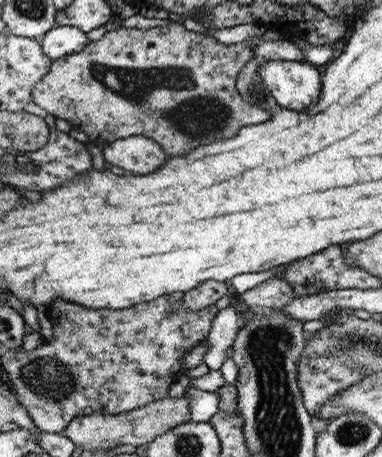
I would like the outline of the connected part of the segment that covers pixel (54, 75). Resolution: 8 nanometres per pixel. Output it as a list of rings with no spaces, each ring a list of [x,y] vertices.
[[[170,24],[150,29],[116,28],[98,40],[89,42],[82,51],[62,56],[51,63],[51,71],[33,87],[35,101],[54,114],[67,120],[72,127],[83,131],[90,141],[122,140],[132,136],[151,138],[159,143],[166,155],[180,155],[214,141],[232,139],[250,125],[268,122],[272,113],[246,105],[237,90],[239,71],[255,53],[248,42],[224,44],[215,36],[186,29],[184,24]]]

